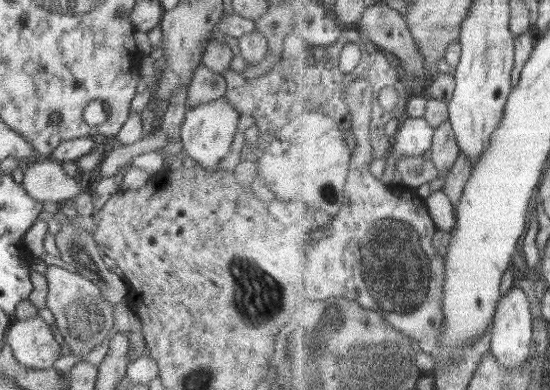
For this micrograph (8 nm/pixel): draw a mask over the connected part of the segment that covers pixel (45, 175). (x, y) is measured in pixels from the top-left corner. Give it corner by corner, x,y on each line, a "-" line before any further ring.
42,158
24,171
22,187
39,203
54,201
62,203
77,195
82,189
76,178
69,177
63,170
60,161

